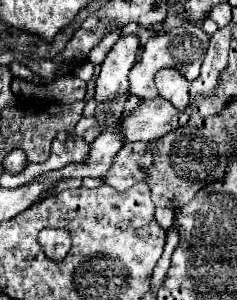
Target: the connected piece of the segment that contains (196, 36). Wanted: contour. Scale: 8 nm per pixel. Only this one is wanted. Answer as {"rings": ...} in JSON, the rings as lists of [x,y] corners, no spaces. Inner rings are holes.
{"rings":[[[180,26],[174,28],[170,32],[166,32],[164,36],[152,36],[148,38],[148,42],[144,44],[144,52],[142,58],[136,62],[136,66],[130,72],[130,94],[138,96],[138,98],[156,98],[156,86],[154,86],[154,74],[162,68],[174,68],[180,74],[186,76],[188,82],[196,80],[200,74],[200,66],[202,60],[206,56],[206,48],[208,48],[208,36],[200,26]]]}

